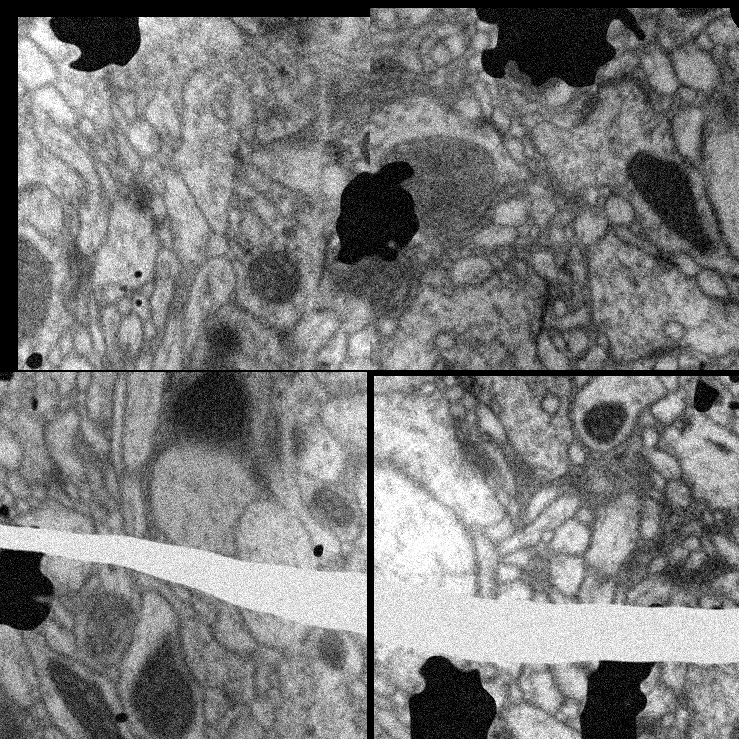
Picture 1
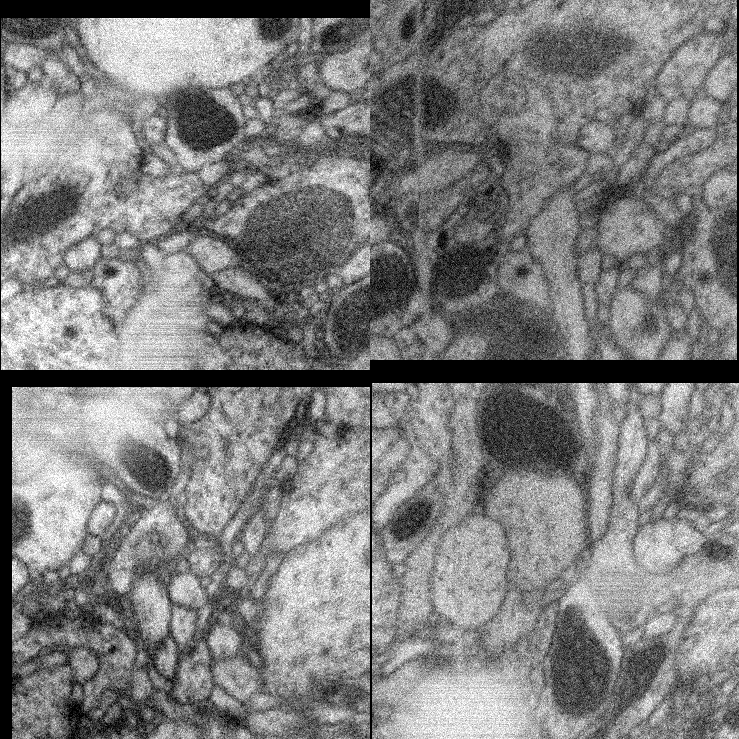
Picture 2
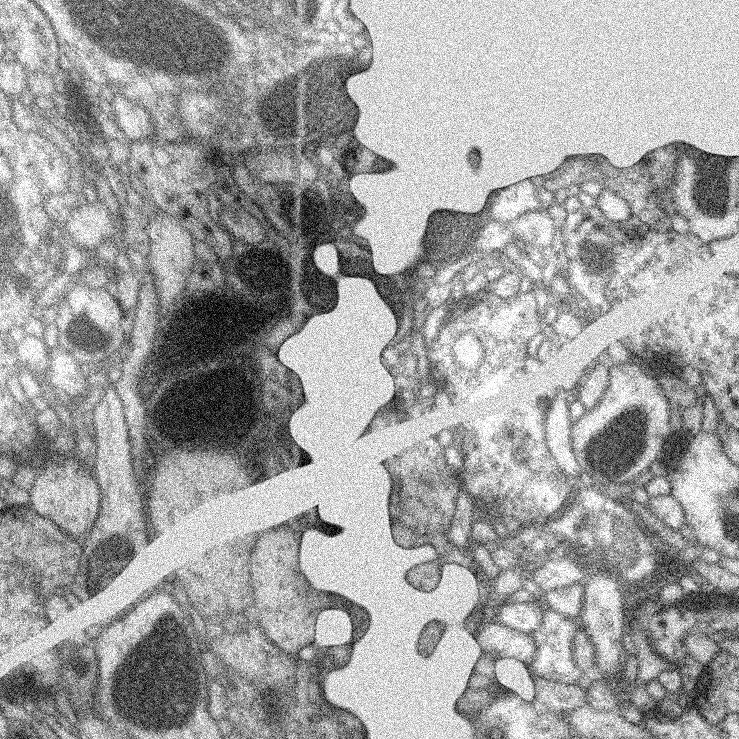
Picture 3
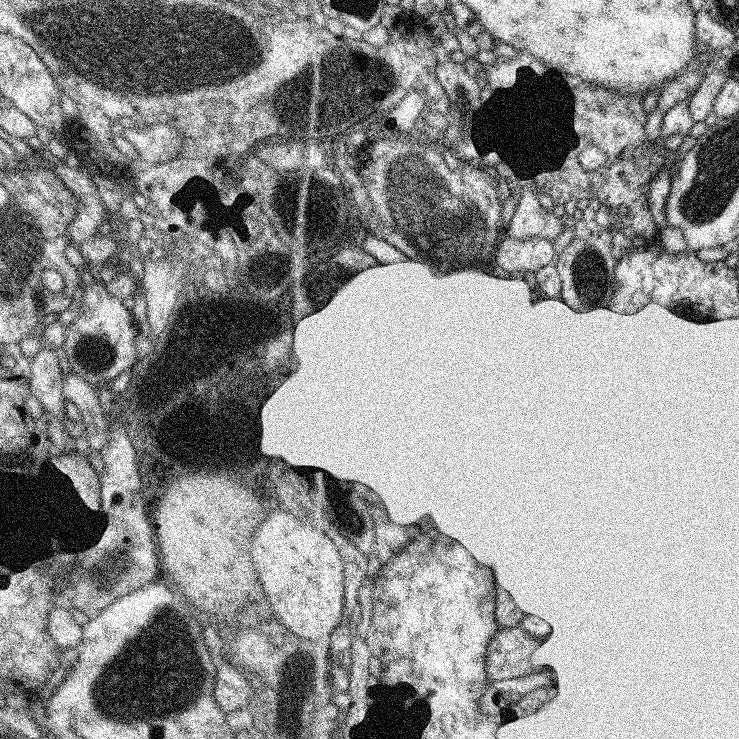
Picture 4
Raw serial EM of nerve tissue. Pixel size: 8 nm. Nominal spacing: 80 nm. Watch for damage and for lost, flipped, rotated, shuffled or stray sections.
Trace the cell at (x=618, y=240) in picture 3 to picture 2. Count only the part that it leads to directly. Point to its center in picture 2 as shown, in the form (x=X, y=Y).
(x=119, y=283)

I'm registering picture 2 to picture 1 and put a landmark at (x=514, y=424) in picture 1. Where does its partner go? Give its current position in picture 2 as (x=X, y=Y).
(x=240, y=473)

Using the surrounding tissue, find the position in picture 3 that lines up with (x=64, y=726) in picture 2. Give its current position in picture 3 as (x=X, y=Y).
(x=717, y=708)

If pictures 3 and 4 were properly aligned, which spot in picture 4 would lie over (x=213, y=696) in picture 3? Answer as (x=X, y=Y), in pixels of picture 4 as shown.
(x=225, y=683)

